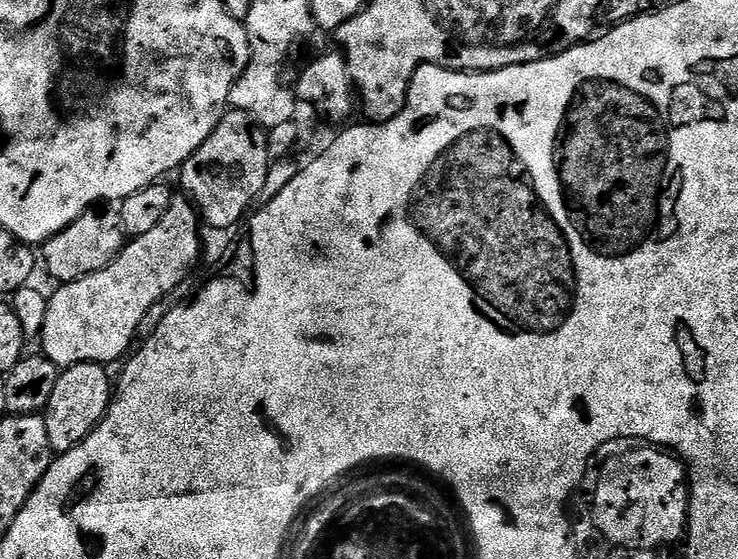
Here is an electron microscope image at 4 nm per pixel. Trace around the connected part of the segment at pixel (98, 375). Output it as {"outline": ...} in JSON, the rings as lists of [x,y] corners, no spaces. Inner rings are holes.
{"outline":[[[75,364],[61,371],[54,385],[54,394],[42,415],[46,422],[46,438],[50,438],[53,453],[59,454],[74,450],[100,425],[108,413],[108,405],[114,395],[113,377],[108,377],[109,369],[102,364]]]}

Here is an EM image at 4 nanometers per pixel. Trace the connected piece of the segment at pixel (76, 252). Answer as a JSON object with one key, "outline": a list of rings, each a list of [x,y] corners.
{"outline":[[[116,206],[88,208],[66,230],[54,234],[42,246],[42,264],[48,267],[50,275],[60,284],[80,280],[84,276],[102,270],[124,247],[126,237],[122,226],[122,214]]]}

